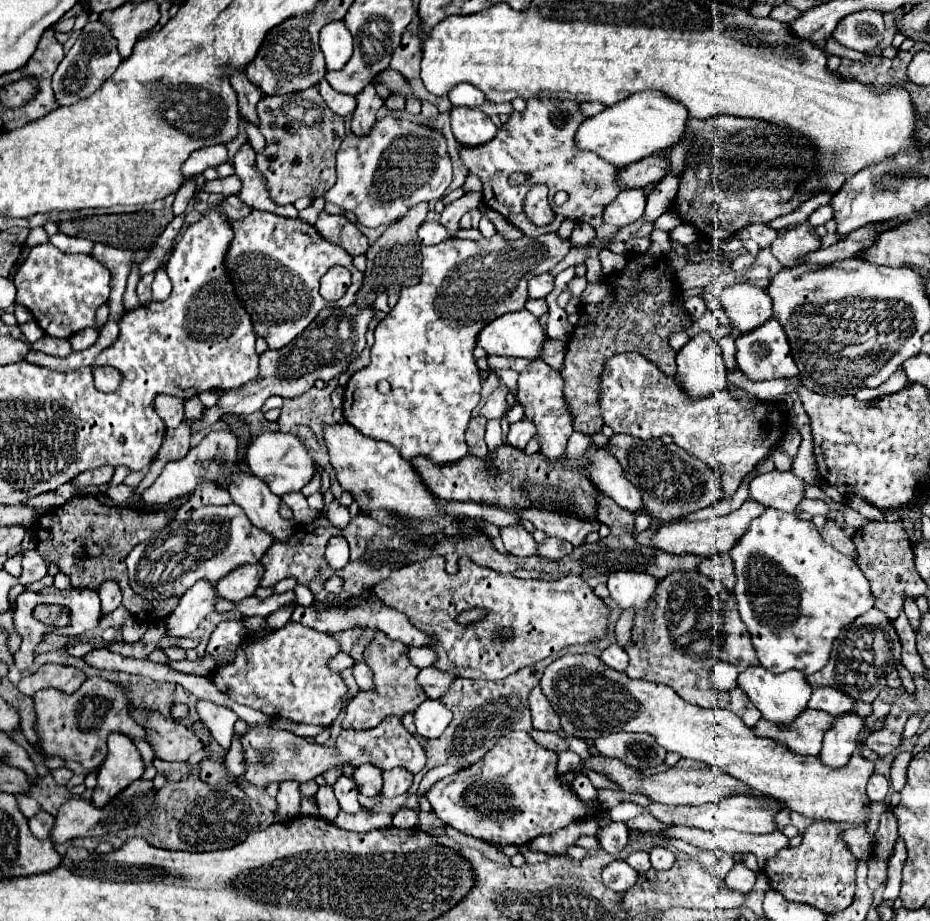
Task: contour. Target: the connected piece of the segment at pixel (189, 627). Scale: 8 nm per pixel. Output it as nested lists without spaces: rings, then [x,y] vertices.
[[[194,583],[184,597],[180,597],[178,607],[166,617],[168,637],[188,637],[198,623],[212,611],[216,601],[216,589],[208,583]]]

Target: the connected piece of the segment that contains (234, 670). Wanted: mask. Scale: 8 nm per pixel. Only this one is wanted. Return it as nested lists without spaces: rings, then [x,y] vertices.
[[[290,621],[262,639],[244,641],[232,665],[216,671],[214,683],[236,703],[270,717],[288,717],[298,723],[328,727],[338,717],[346,699],[342,677],[328,669],[328,659],[338,651],[338,643],[328,633],[318,633]]]

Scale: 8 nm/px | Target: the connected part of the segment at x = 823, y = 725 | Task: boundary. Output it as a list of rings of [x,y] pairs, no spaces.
[[[804,711],[804,715],[800,715],[800,719],[796,719],[796,723],[792,723],[792,727],[788,731],[784,731],[784,735],[776,735],[776,731],[772,731],[772,727],[768,727],[768,723],[764,723],[764,719],[760,719],[760,723],[756,723],[754,731],[756,735],[764,735],[764,737],[772,737],[778,743],[784,743],[790,747],[790,751],[796,751],[800,755],[818,755],[820,747],[822,747],[822,737],[828,729],[832,729],[834,725],[834,717],[822,711]]]

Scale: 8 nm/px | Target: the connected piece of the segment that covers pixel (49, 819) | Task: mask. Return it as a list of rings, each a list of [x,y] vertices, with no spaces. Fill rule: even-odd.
[[[38,811],[34,817],[28,819],[30,823],[30,831],[38,837],[38,839],[48,839],[50,837],[50,829],[54,823],[54,817],[46,811]]]

